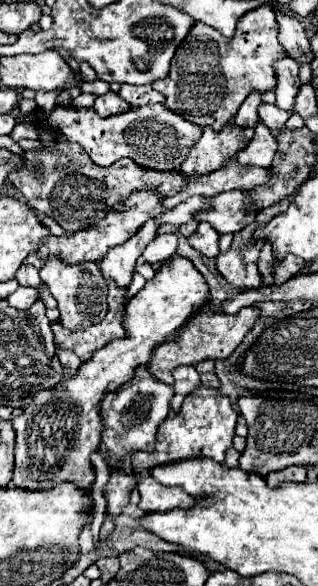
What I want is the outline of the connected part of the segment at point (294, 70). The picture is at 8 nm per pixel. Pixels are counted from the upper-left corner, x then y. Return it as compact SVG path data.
M289 54L283 56L281 60L277 60L275 72L277 72L277 86L275 86L275 94L277 94L277 106L283 110L293 110L293 102L295 102L295 94L301 86L299 82L299 64L297 60L293 60Z

